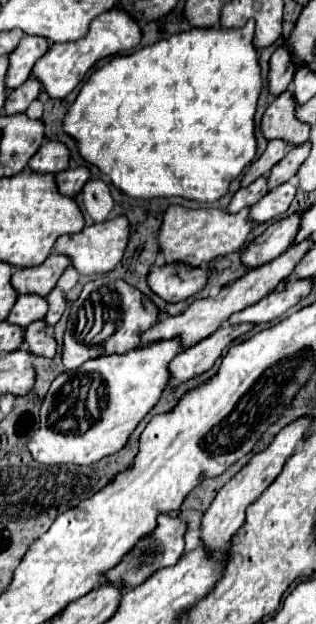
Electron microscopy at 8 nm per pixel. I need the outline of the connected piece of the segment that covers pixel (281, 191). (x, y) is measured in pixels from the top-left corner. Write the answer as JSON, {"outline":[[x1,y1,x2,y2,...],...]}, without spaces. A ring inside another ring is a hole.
{"outline":[[283,183,275,189,271,189,259,203,255,203,251,207,251,215,249,215,251,221,265,223,269,219,283,215,289,209,293,197,295,197,295,187,291,183]]}

